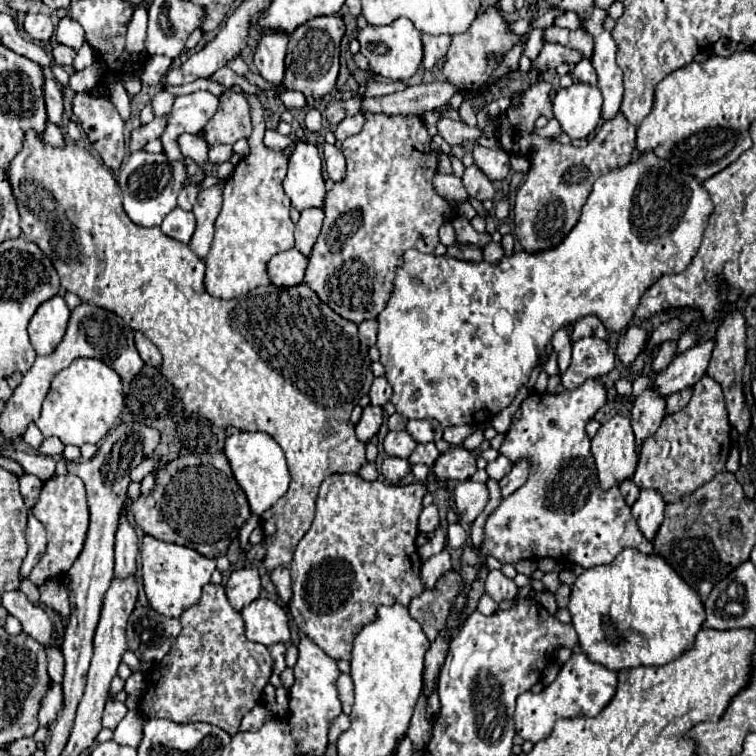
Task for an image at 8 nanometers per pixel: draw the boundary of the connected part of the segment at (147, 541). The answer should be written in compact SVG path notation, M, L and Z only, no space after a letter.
M145 535L141 549L141 569L149 605L165 617L181 617L185 609L199 603L201 589L211 581L211 573L215 571L215 561L195 553L193 549L165 543L151 535Z

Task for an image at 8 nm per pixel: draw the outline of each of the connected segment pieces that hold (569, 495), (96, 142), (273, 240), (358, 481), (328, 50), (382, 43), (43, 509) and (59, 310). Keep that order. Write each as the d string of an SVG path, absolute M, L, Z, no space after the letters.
M585 381L579 389L563 391L559 395L553 393L529 393L519 409L513 413L511 427L505 435L505 441L499 453L513 463L521 459L531 461L531 473L527 483L519 487L513 495L501 501L501 505L489 515L485 523L485 539L481 545L483 555L493 555L501 563L517 563L521 559L539 561L543 557L551 557L561 563L575 563L583 569L591 569L597 565L609 565L625 547L639 549L641 553L653 553L653 545L639 531L639 525L631 513L631 507L625 503L623 495L617 487L601 489L597 479L595 461L589 451L589 437L585 433L585 425L593 419L593 415L607 403L605 387L597 381Z
M95 89L73 95L73 113L87 139L101 155L105 167L117 171L123 161L123 119L107 95L97 95Z
M255 95L251 97L251 117L255 121L255 133L249 137L249 147L251 153L247 157L241 159L241 163L235 167L235 171L231 173L231 177L225 181L223 187L223 207L221 213L215 221L215 239L211 245L211 251L205 259L207 271L205 271L205 289L211 297L217 299L235 299L259 285L269 285L269 277L267 277L267 261L279 253L279 251L287 251L293 247L293 229L295 225L289 219L289 197L285 195L281 183L285 179L287 173L287 161L289 157L283 151L271 151L263 145L263 109L261 103Z
M335 473L321 483L315 521L305 537L299 541L293 563L291 563L291 583L293 599L289 601L289 613L295 625L313 639L329 657L351 659L353 639L363 625L375 619L377 605L391 605L395 601L409 605L413 597L423 593L419 581L419 553L415 547L417 517L423 509L421 499L427 493L423 483L411 485L389 485L385 481L365 481L357 475Z
M313 17L289 35L289 47L285 57L283 87L301 91L307 99L321 99L327 95L337 81L339 73L339 45L345 35L345 23L341 17Z
M399 19L387 27L367 25L365 29L359 31L357 39L361 43L361 53L369 59L369 65L377 75L383 75L393 81L407 81L421 67L421 61L423 61L421 33L407 19Z
M71 473L65 477L53 475L49 481L45 481L39 503L33 507L33 515L37 521L43 523L47 531L47 551L31 571L31 581L39 587L49 579L63 579L83 551L89 529L89 509L85 501L83 481L79 481L79 477Z
M61 295L45 301L29 321L29 339L37 355L51 355L61 343L69 321L69 307Z

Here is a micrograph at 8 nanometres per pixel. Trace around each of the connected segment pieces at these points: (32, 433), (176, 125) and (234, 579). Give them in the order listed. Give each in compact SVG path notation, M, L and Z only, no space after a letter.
M31 423L29 429L27 429L25 435L23 435L23 441L25 441L29 447L33 447L33 449L39 449L41 443L43 443L43 439L45 439L45 437L39 433L39 429L37 429L35 423Z
M195 91L185 97L177 97L169 113L169 125L161 135L163 153L167 157L183 157L177 147L177 135L181 133L199 133L203 125L215 115L219 107L219 97L209 91Z
M243 567L231 573L231 579L225 585L227 597L231 597L231 605L241 611L243 607L251 605L261 595L261 577L255 567Z

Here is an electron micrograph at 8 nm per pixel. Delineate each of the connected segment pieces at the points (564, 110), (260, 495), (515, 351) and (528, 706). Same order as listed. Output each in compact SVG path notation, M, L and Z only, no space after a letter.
M573 83L553 97L555 119L571 139L587 139L601 119L601 91L587 83Z
M233 433L225 439L223 453L231 461L233 475L239 487L245 491L253 515L261 517L277 503L281 495L285 495L289 487L289 469L285 463L285 455L267 433Z
M645 151L635 155L635 159L623 167L617 167L605 175L601 175L595 185L591 195L587 197L587 203L583 205L581 211L581 219L577 221L577 225L573 227L573 231L563 239L563 243L547 253L513 253L511 257L503 257L499 263L495 265L487 265L485 261L481 263L465 263L453 257L437 257L437 255L425 255L419 253L415 249L409 249L403 255L403 265L399 267L399 273L395 277L395 289L387 301L387 309L377 317L379 321L379 335L377 335L377 349L381 353L381 363L385 367L385 377L389 379L391 387L393 387L393 397L391 403L395 405L397 413L405 415L407 419L437 419L443 427L447 425L471 425L477 427L483 421L495 417L499 411L503 411L505 407L509 407L519 391L519 387L523 387L529 381L531 371L537 365L539 355L545 351L545 345L551 341L551 335L561 329L561 327L569 327L569 323L575 323L581 317L587 315L597 315L603 325L609 331L617 331L621 333L635 311L635 305L639 303L641 295L645 293L647 287L651 287L655 283L655 279L659 279L661 275L667 273L681 273L689 267L689 263L693 261L693 257L697 255L701 237L703 237L703 229L707 223L707 217L711 215L711 199L707 197L707 191L703 189L701 181L689 173L683 173L677 165L673 165L667 159L657 159L657 155L653 151Z
M583 653L571 655L571 659L561 667L557 679L545 687L541 693L523 693L517 701L515 711L515 729L525 741L539 743L549 737L555 723L565 717L595 717L615 695L617 673L603 669L603 665L595 665L587 661Z

